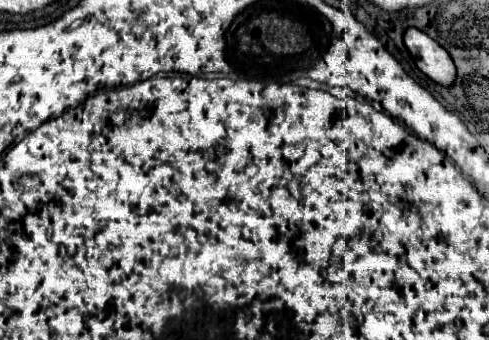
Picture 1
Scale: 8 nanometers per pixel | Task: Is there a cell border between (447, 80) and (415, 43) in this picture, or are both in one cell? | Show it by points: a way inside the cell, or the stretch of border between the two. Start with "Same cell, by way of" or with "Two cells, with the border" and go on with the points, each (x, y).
Same cell, by way of (431, 56)

